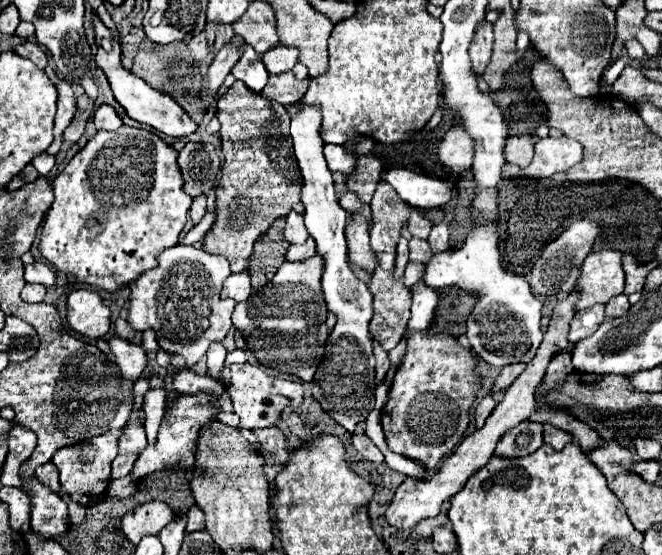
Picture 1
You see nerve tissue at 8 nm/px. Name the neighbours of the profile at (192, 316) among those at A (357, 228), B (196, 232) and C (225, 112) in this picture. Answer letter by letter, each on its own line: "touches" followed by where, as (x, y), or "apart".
A: apart
B: touches (185, 245)
C: touches (220, 255)

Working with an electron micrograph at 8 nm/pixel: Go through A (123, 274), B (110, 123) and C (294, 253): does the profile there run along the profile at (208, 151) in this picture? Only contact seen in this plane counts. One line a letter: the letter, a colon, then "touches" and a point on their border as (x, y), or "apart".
A: touches (182, 177)
B: apart
C: apart

